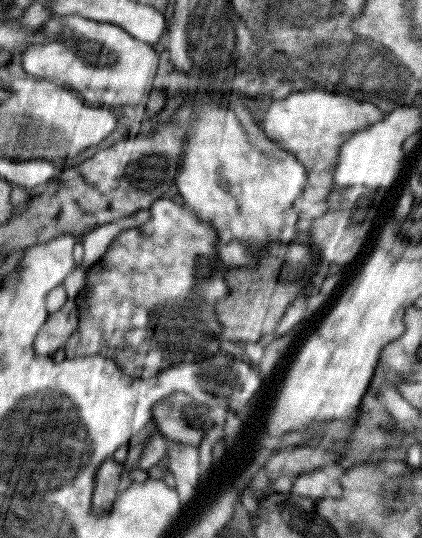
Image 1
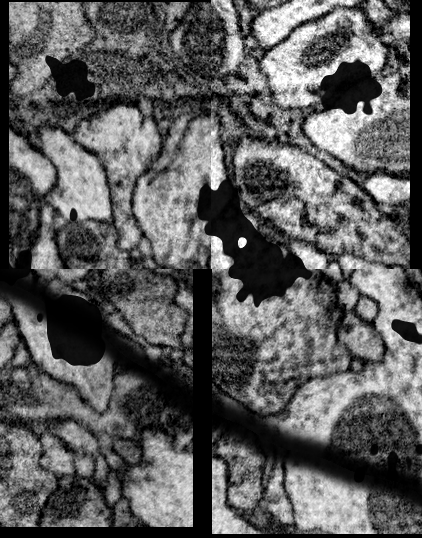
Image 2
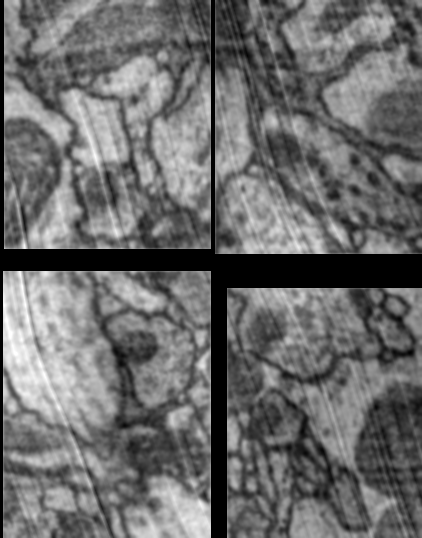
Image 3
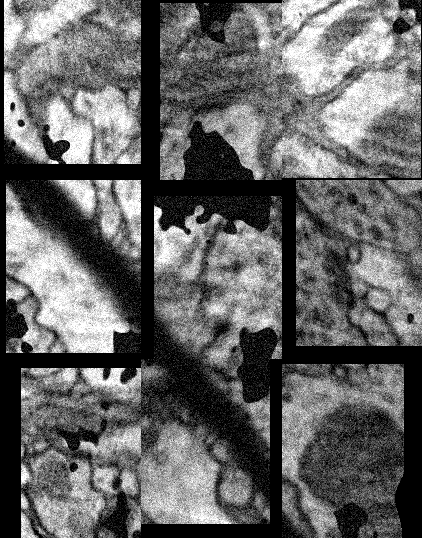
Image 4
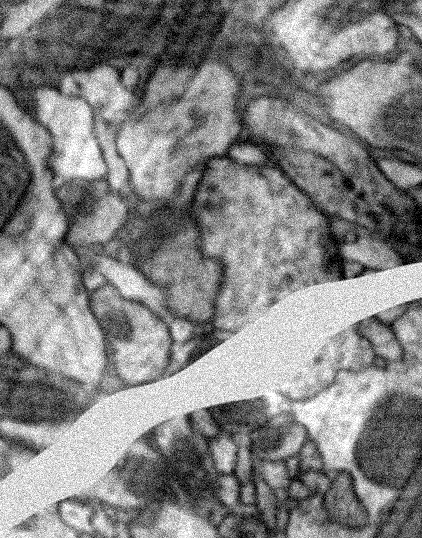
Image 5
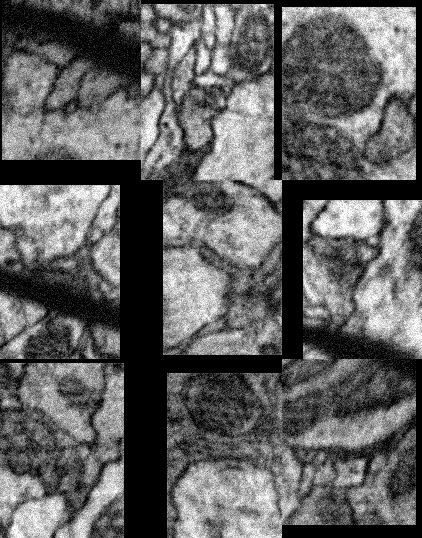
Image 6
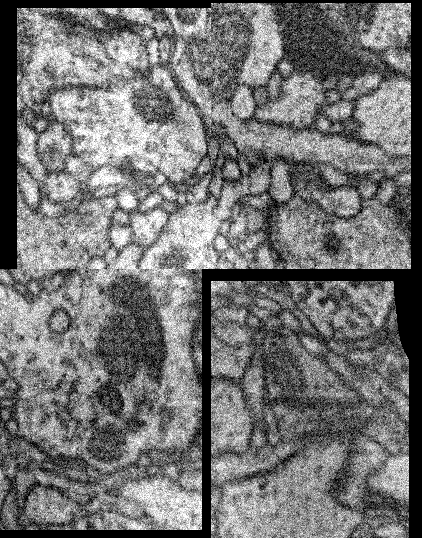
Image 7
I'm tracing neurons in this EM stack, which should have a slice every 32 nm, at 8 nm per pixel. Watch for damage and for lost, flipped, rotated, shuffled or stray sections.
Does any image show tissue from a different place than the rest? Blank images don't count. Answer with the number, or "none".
7

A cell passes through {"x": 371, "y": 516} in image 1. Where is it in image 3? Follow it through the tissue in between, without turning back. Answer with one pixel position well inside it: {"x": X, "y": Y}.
{"x": 8, "y": 507}

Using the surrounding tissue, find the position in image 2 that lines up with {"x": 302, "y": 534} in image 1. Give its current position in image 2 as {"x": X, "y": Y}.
{"x": 68, "y": 515}

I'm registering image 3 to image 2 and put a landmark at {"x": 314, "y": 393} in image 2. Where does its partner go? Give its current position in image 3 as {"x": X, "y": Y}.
{"x": 350, "y": 370}

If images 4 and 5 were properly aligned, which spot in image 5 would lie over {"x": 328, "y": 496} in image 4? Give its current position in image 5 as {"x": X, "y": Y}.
{"x": 377, "y": 476}

